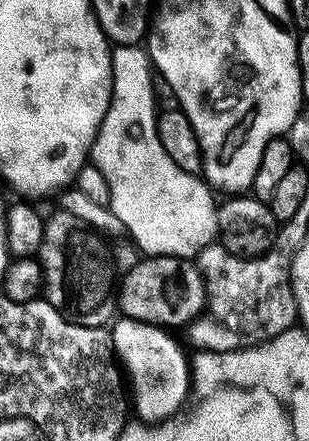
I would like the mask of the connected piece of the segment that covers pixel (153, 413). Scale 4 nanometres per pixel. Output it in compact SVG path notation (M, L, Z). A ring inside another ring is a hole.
M127 317L117 318L117 323L110 327L112 336L112 350L130 384L130 399L134 404L134 409L141 414L141 418L158 421L175 414L186 401L190 393L190 359L184 351L171 339L169 332L163 327L158 327L154 323L143 323L137 319Z

